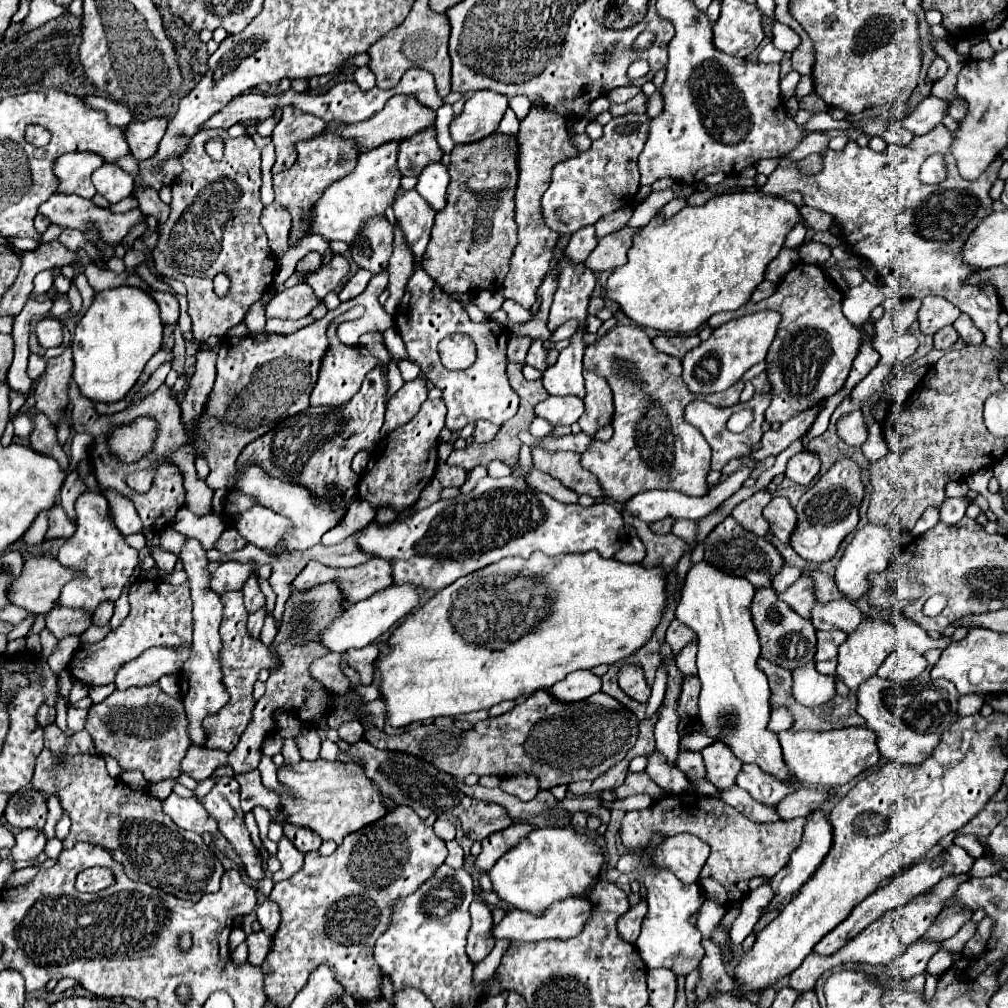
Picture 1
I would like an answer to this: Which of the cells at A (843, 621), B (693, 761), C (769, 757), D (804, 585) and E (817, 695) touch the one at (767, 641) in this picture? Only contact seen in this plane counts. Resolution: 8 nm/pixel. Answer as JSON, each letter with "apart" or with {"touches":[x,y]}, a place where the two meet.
{"A":{"touches":[812,624]},"B":"apart","C":{"touches":[754,624]},"D":{"touches":[790,607]},"E":{"touches":[802,665]}}

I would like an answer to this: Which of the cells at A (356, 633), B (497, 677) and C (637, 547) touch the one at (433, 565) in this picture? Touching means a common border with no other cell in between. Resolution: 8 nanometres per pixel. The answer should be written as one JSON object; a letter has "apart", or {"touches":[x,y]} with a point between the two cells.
{"A":{"touches":[408,584]},"B":{"touches":[526,558]},"C":{"touches":[620,547]}}

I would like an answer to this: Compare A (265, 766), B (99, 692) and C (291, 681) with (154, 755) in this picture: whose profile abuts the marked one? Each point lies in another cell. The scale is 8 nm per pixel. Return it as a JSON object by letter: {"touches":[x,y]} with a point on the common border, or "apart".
{"A":"apart","B":{"touches":[104,698]},"C":{"touches":[184,758]}}

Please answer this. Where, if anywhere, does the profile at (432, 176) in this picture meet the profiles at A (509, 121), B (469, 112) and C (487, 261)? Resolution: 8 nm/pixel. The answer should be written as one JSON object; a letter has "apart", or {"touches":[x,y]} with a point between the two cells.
{"A":"apart","B":"apart","C":{"touches":[447,190]}}

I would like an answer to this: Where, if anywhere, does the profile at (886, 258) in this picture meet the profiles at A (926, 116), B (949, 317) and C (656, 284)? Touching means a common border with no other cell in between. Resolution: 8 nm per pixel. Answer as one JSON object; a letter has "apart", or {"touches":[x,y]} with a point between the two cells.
{"A":{"touches":[927,131]},"B":{"touches":[946,299]},"C":{"touches":[769,194]}}

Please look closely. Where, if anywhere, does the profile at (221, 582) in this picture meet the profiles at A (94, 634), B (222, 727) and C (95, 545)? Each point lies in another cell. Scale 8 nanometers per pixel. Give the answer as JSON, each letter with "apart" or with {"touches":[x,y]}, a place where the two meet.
{"A":"apart","B":{"touches":[230,590]},"C":"apart"}

